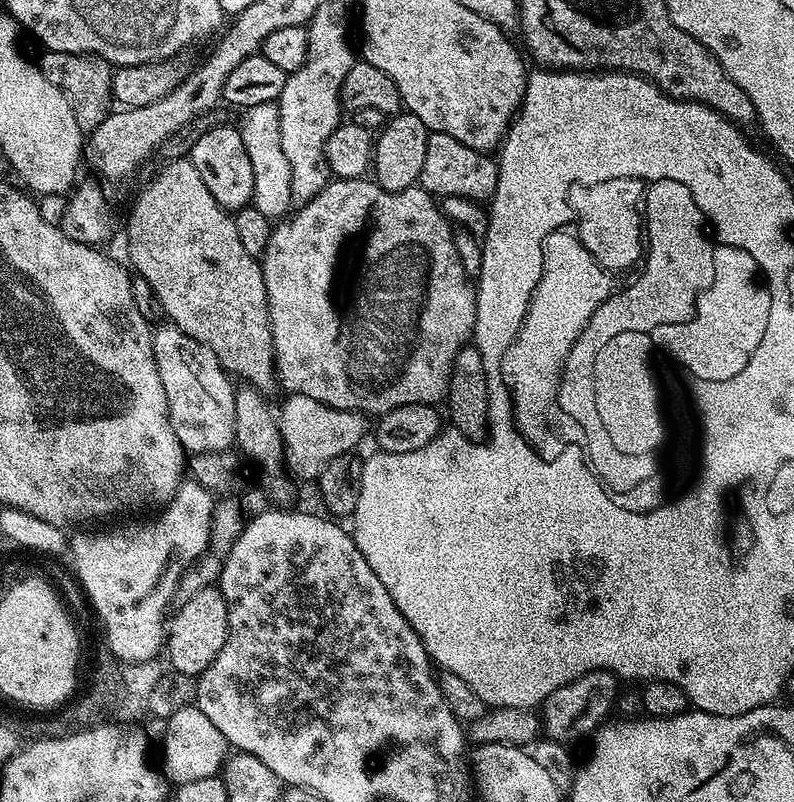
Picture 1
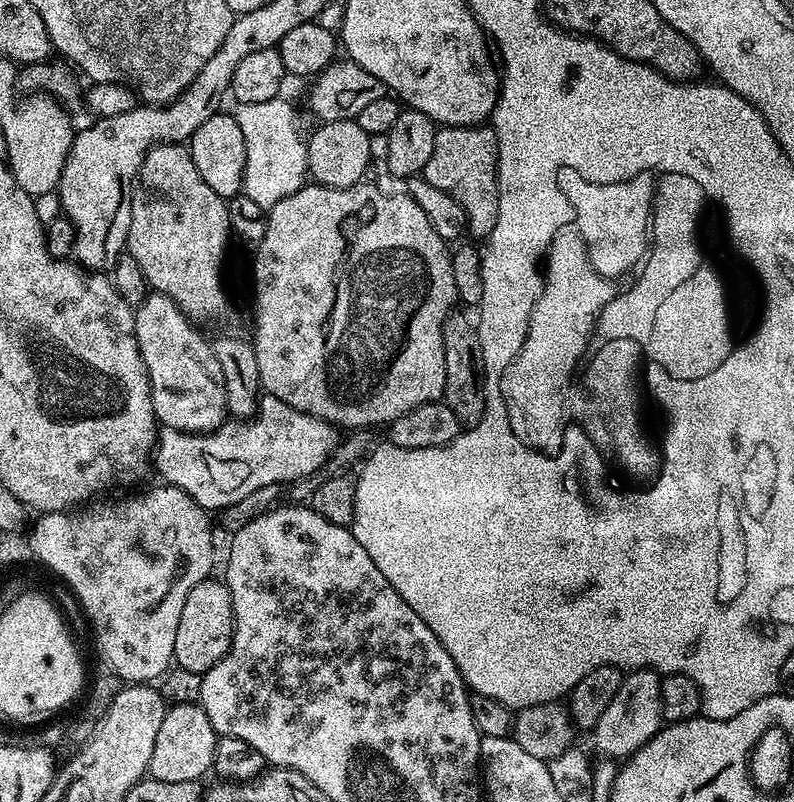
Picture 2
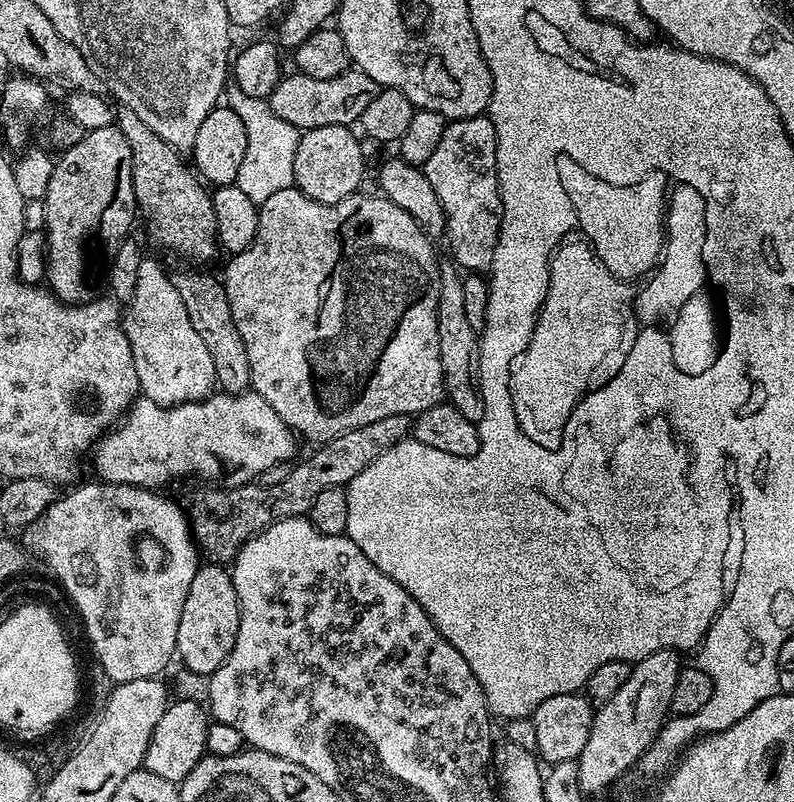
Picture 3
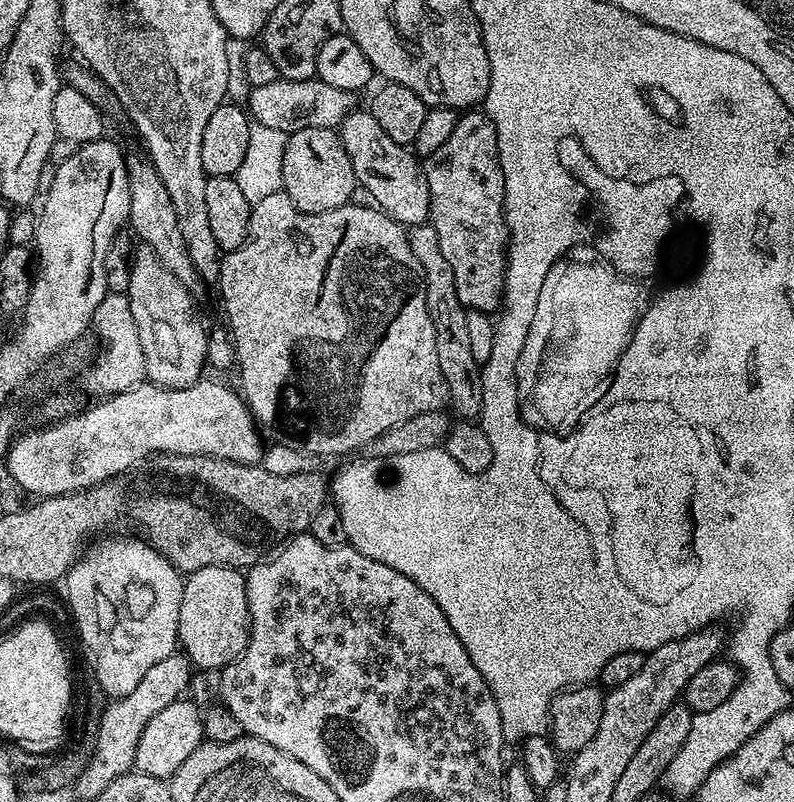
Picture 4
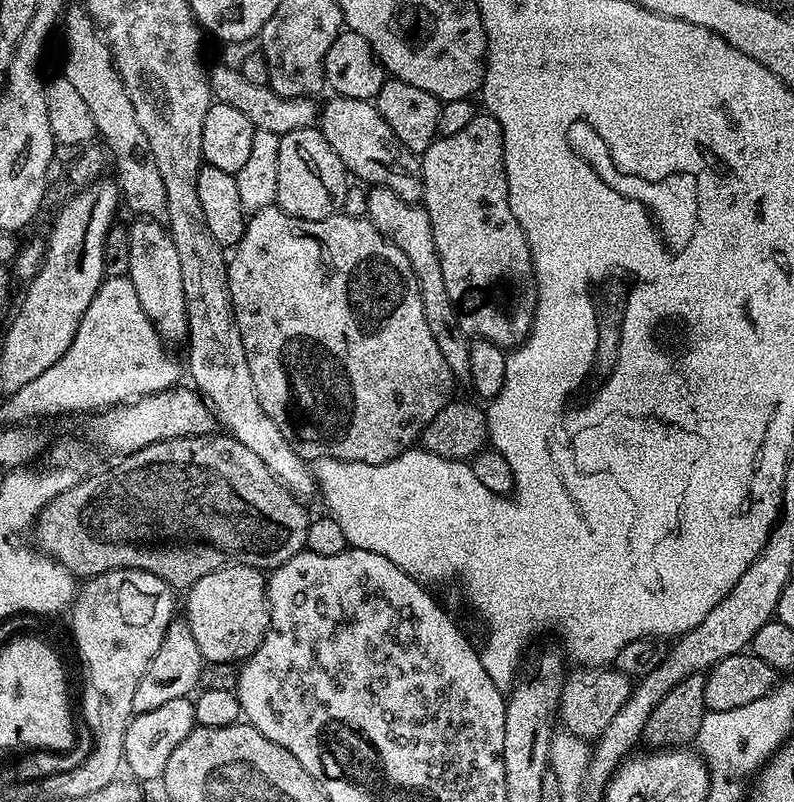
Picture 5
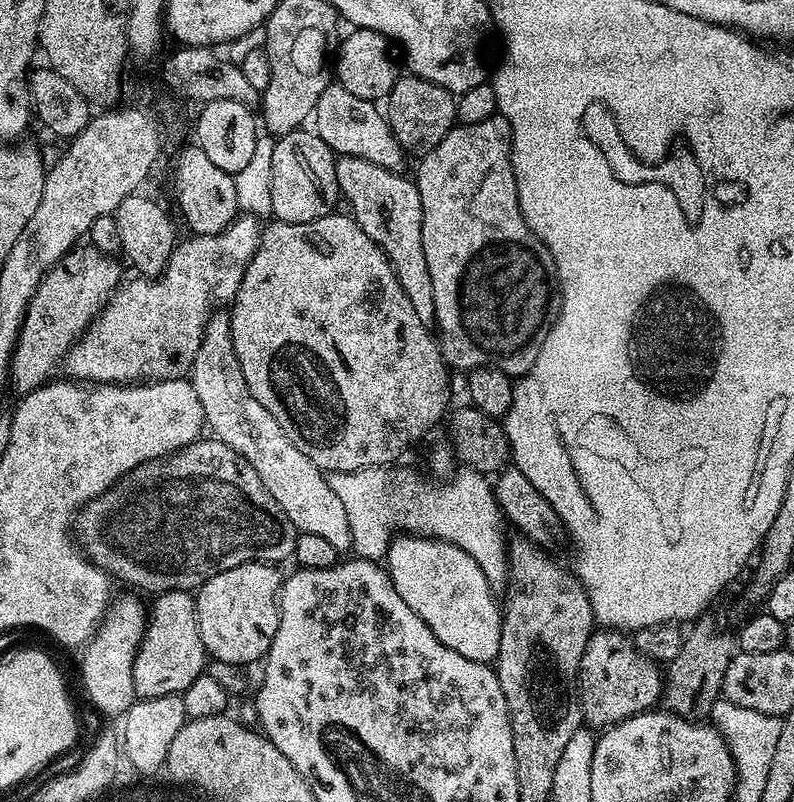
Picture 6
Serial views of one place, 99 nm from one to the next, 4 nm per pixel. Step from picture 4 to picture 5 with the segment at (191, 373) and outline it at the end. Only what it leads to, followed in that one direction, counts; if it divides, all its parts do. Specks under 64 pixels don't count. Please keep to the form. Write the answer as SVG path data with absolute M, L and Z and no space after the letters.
M147 218L133 219L128 228L130 238L130 266L128 281L134 286L134 294L138 294L138 302L142 302L142 310L156 325L156 330L166 342L183 341L188 335L188 315L186 314L186 298L182 290L182 265L178 263L178 250L174 250L172 233L167 231L163 223Z

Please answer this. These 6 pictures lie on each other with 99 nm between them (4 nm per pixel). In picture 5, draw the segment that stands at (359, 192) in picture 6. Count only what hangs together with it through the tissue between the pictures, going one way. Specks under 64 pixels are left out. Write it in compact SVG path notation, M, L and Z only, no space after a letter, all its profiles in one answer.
M375 186L369 187L368 191L368 212L367 219L384 235L387 240L394 242L394 246L398 246L398 250L402 250L402 254L406 254L406 258L410 260L410 266L414 270L414 274L418 278L418 286L422 294L422 306L426 310L426 322L430 326L430 334L434 334L434 342L438 342L438 350L442 350L442 358L446 358L446 366L450 366L453 377L457 381L470 381L470 354L468 353L469 341L458 331L454 323L454 313L452 303L446 294L446 282L442 282L442 264L438 258L438 250L434 246L434 230L430 226L430 214L424 208L423 203L411 204L402 198L398 198L398 194L394 194L394 190L386 190Z

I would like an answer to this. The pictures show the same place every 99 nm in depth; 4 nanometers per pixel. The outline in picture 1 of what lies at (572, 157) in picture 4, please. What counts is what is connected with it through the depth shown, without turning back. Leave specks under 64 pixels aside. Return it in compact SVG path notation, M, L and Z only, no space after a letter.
M632 178L607 179L598 183L574 183L568 191L568 201L575 214L576 235L599 264L624 266L638 252L636 230L636 198L643 180Z

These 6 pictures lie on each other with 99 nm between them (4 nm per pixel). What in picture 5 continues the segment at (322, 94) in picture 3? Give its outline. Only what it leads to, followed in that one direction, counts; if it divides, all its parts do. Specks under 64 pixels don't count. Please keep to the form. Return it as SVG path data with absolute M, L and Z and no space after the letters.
M217 62L211 65L208 72L208 85L212 87L215 103L234 106L241 114L246 114L250 122L257 129L272 131L278 137L285 136L290 130L299 128L311 128L318 120L318 104L311 96L302 98L282 98L267 86L254 86L246 82L246 78L240 76L240 69L232 68L226 63Z

